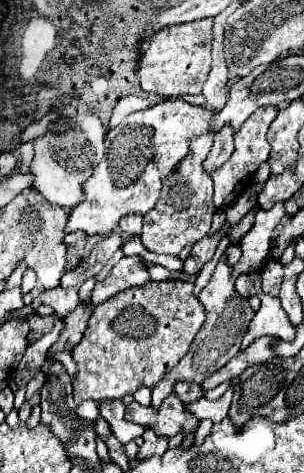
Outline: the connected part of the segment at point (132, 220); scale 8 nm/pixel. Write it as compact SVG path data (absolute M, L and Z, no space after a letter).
M125 216L121 218L119 222L119 232L123 238L131 238L131 236L137 236L141 232L141 224L143 224L143 216Z

